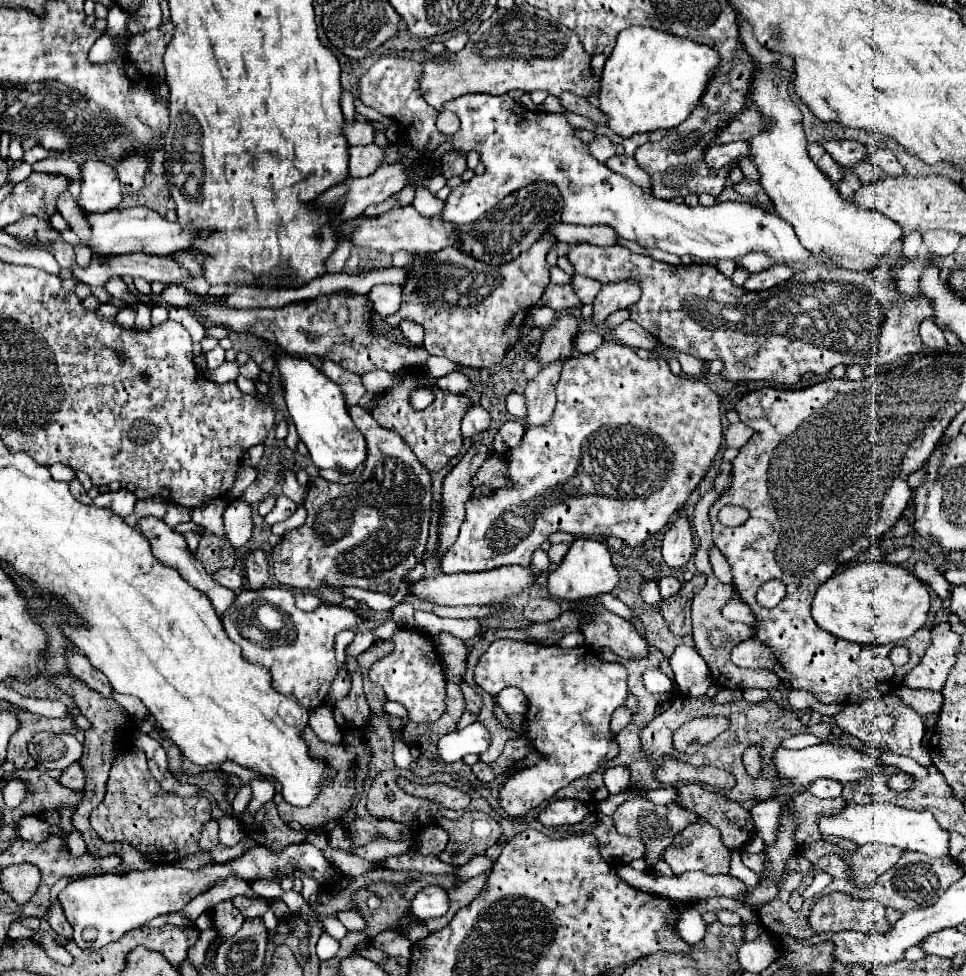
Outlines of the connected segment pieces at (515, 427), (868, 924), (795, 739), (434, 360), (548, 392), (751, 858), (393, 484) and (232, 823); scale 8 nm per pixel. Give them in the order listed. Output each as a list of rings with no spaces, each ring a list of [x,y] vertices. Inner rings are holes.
[[[516,420],[508,421],[500,426],[499,434],[510,448],[515,448],[521,443],[524,428]]]
[[[843,892],[821,896],[811,908],[809,922],[817,932],[841,932],[859,930],[865,934],[877,934],[889,930],[885,906],[875,900],[861,900]]]
[[[797,734],[797,736],[791,736],[789,740],[785,740],[785,746],[789,746],[789,748],[805,748],[811,744],[819,744],[819,738],[813,734]]]
[[[430,356],[424,365],[424,369],[435,378],[445,376],[445,374],[458,371],[462,368],[466,368],[461,364],[451,362],[445,357]]]
[[[559,358],[549,366],[543,366],[539,374],[527,382],[525,396],[527,396],[527,422],[533,426],[545,424],[555,408],[555,384],[561,374],[563,362],[569,358]]]
[[[741,854],[741,860],[753,872],[761,872],[763,868],[763,854]]]
[[[349,406],[349,416],[367,440],[367,466],[363,474],[353,484],[347,486],[327,482],[321,476],[313,478],[309,482],[305,498],[307,508],[305,524],[285,532],[271,552],[273,574],[281,584],[299,590],[313,590],[323,602],[331,606],[339,606],[343,602],[345,596],[337,588],[345,586],[357,586],[363,590],[395,596],[405,574],[413,570],[415,564],[421,562],[423,558],[433,502],[431,476],[425,470],[425,466],[417,458],[413,458],[411,448],[401,440],[401,436],[397,436],[393,430],[385,430],[383,426],[379,426],[373,420],[371,412],[367,412],[361,406]]]
[[[223,816],[219,820],[219,844],[221,846],[237,846],[243,840],[243,836],[245,836],[245,832],[237,818]]]

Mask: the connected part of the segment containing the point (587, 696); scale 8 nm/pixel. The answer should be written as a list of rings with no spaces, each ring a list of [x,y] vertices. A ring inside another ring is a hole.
[[[511,638],[495,640],[479,658],[473,678],[491,696],[507,686],[515,686],[527,696],[527,738],[545,756],[535,766],[513,774],[501,788],[501,806],[509,816],[523,816],[559,788],[615,758],[617,746],[593,746],[593,742],[605,738],[613,744],[609,720],[619,706],[625,706],[627,670],[617,662],[603,662],[591,646],[561,648]]]

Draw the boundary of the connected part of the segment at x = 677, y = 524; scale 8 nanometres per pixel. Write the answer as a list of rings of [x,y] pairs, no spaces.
[[[685,506],[677,512],[677,520],[669,526],[663,538],[663,560],[669,568],[681,568],[691,560],[691,554],[695,550],[693,546],[693,530],[689,526],[689,518],[685,514]]]

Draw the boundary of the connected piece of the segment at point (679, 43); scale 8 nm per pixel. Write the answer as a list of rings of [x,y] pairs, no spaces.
[[[631,26],[619,34],[617,44],[601,72],[599,108],[609,116],[609,128],[625,138],[635,132],[675,128],[685,122],[685,118],[701,102],[705,86],[709,86],[713,74],[717,74],[719,62],[719,54],[711,46],[697,44],[691,38],[665,34],[663,30],[653,30],[651,26]]]

